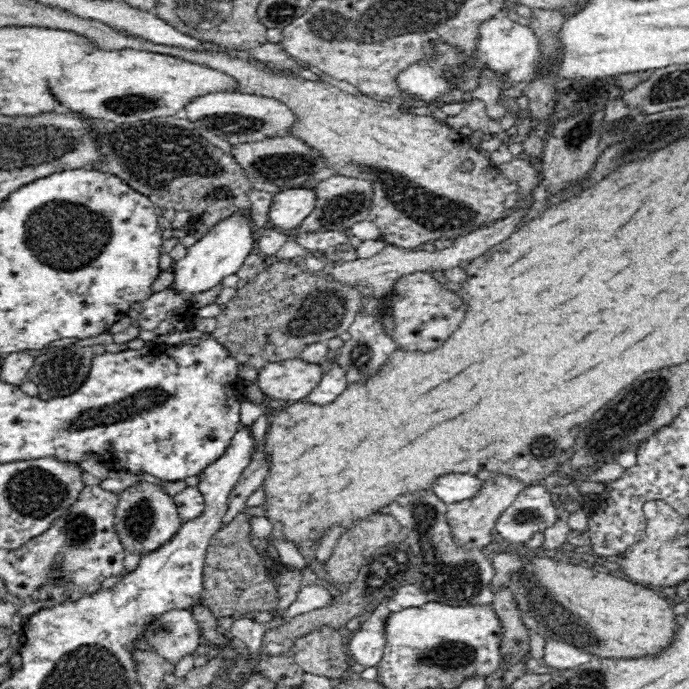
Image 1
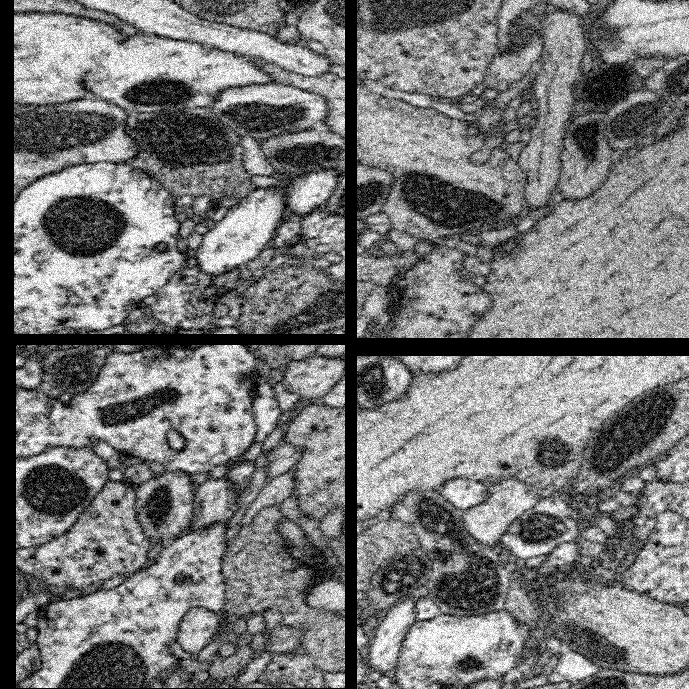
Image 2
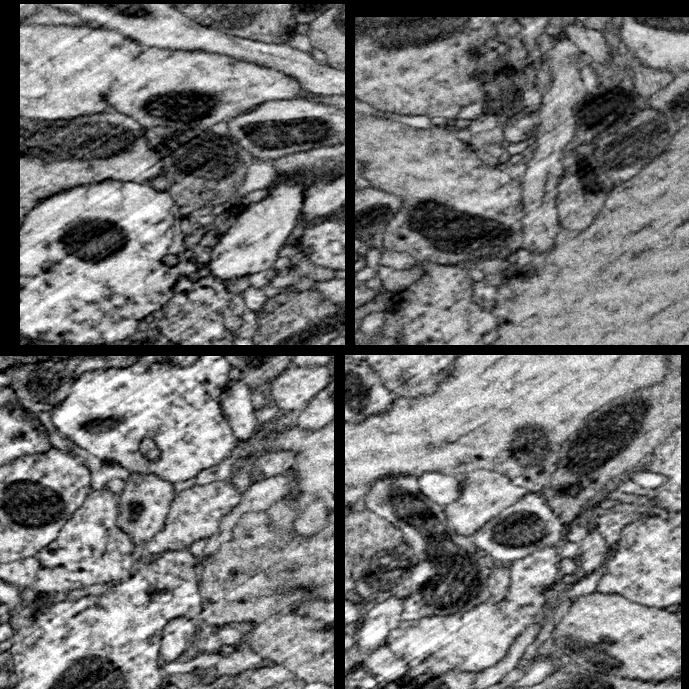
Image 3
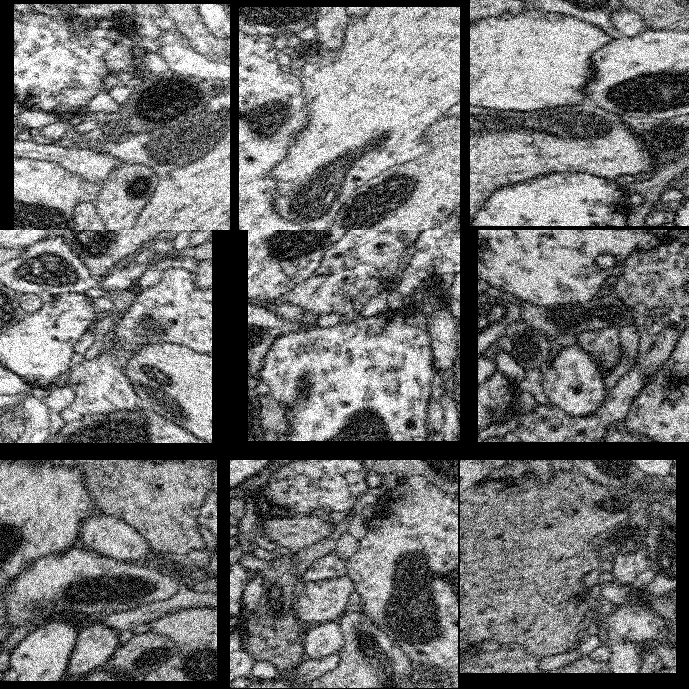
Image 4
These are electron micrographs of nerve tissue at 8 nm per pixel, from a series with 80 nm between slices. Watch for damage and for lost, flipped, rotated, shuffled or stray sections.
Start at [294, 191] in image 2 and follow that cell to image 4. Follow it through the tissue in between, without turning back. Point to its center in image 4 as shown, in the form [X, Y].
[94, 647]

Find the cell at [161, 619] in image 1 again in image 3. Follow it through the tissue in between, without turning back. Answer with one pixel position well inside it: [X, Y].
[175, 637]

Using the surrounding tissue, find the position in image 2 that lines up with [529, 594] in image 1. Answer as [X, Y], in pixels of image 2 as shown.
[541, 605]

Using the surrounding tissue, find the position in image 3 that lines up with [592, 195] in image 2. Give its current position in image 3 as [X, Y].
[590, 218]

